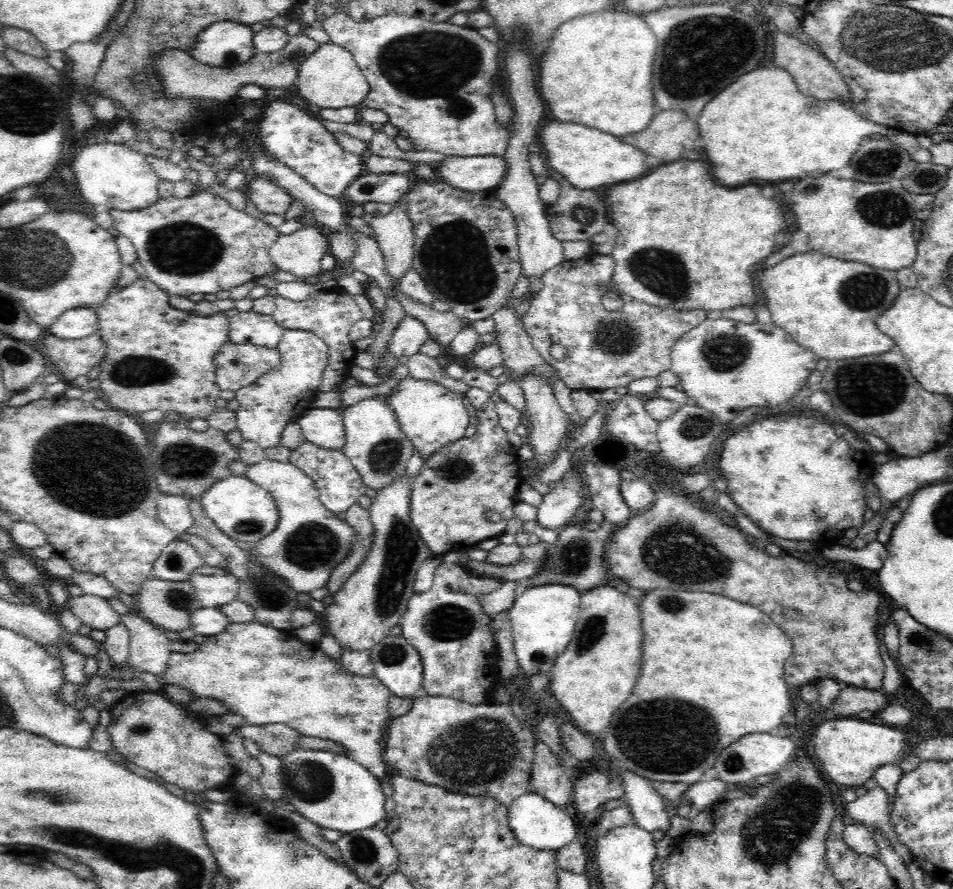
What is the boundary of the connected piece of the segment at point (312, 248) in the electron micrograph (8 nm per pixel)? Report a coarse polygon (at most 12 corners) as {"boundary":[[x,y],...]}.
{"boundary":[[318,228],[280,235],[277,269],[304,279],[323,273],[328,240]]}

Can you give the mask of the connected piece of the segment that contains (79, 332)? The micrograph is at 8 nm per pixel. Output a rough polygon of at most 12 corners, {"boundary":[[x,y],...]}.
{"boundary":[[90,306],[72,308],[45,333],[76,340],[98,330],[98,314]]}

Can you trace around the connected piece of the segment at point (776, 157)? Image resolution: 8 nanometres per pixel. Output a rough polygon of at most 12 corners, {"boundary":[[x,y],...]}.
{"boundary":[[780,68],[703,108],[724,186],[849,166],[900,129],[802,94]]}

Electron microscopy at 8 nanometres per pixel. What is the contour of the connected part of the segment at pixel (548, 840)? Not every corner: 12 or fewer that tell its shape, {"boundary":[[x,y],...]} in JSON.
{"boundary":[[538,793],[507,807],[525,846],[556,852],[576,840],[576,820]]}

